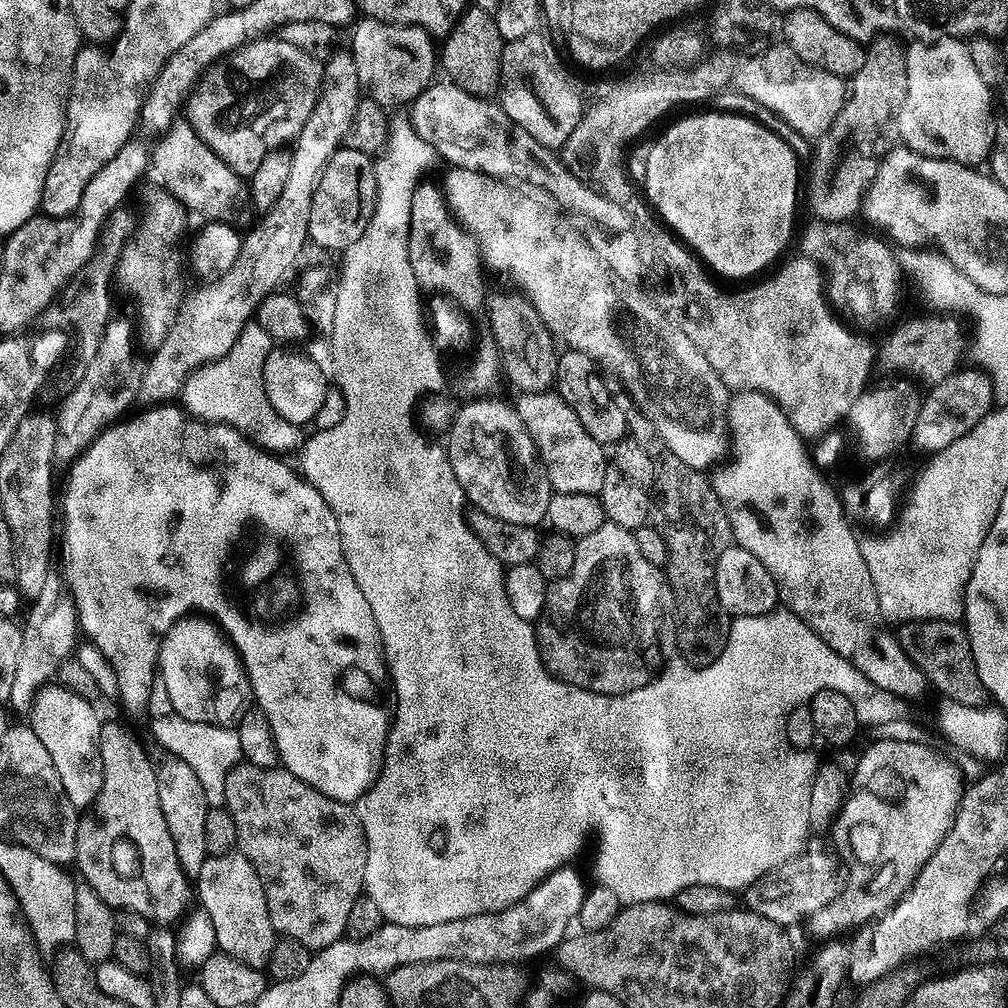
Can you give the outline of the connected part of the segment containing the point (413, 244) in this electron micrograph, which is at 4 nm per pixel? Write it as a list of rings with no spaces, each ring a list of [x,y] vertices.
[[[421,182],[414,190],[414,198],[410,201],[410,246],[408,249],[410,250],[410,266],[414,266],[414,274],[421,289],[434,288],[449,292],[454,299],[461,300],[464,304],[472,304],[475,300],[485,299],[484,276],[480,273],[480,268],[482,269],[480,247],[476,237],[453,215],[453,210],[448,207],[448,197],[439,183]]]

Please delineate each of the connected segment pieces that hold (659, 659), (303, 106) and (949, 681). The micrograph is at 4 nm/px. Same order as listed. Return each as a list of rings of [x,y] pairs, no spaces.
[[[605,523],[594,530],[594,534],[586,534],[575,541],[576,553],[574,554],[574,570],[566,574],[566,578],[555,581],[549,587],[548,597],[542,623],[538,628],[538,639],[540,642],[540,657],[544,659],[544,665],[548,667],[548,673],[563,682],[575,688],[590,690],[594,694],[603,696],[617,696],[626,694],[630,690],[638,690],[638,686],[646,686],[652,677],[673,659],[676,647],[676,599],[672,593],[672,588],[668,584],[667,575],[654,562],[649,560],[638,551],[638,542],[636,541],[635,531],[631,528],[623,528],[617,524]]]
[[[279,38],[249,41],[216,71],[196,85],[186,105],[186,119],[240,174],[258,170],[270,150],[283,149],[287,140],[295,141],[314,110],[324,83],[324,64]]]
[[[905,620],[895,629],[894,635],[905,654],[922,670],[925,681],[932,684],[949,701],[974,707],[985,699],[976,667],[972,661],[972,651],[968,636],[959,623],[950,620]]]

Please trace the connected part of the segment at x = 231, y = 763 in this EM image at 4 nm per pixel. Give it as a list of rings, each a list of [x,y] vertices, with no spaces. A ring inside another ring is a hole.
[[[175,714],[167,715],[160,716],[153,722],[153,738],[168,751],[165,753],[169,757],[175,758],[191,773],[195,783],[206,794],[209,805],[223,805],[226,778],[230,770],[242,760],[238,734],[231,728],[219,728],[206,722],[190,722],[190,718],[182,718]]]

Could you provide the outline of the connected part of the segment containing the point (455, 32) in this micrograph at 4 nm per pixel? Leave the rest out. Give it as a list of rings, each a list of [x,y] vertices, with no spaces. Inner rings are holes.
[[[469,6],[461,13],[452,31],[443,37],[442,72],[448,75],[445,77],[451,83],[470,94],[485,98],[495,97],[500,90],[500,67],[505,43],[502,34],[498,34],[495,15]]]

